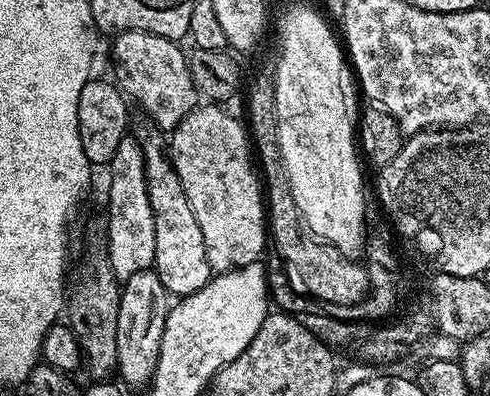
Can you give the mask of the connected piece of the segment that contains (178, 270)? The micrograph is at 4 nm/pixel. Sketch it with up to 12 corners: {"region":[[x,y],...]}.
{"region":[[156,126],[143,148],[153,266],[169,295],[199,292],[215,272],[187,192]]}

